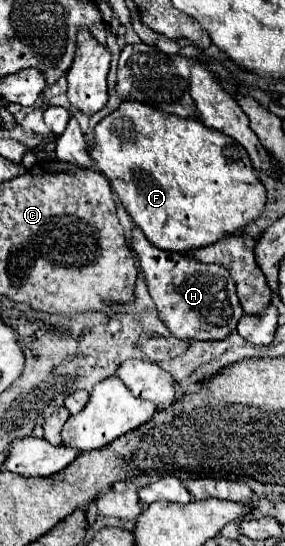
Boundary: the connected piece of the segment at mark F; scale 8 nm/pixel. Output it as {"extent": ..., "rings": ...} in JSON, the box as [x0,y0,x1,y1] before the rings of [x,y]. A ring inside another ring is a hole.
{"extent":[90,102,266,252],"rings":[[[122,102],[120,108],[116,112],[112,112],[110,116],[106,116],[96,128],[94,128],[94,142],[96,146],[92,146],[90,156],[94,160],[94,168],[100,170],[112,184],[112,188],[116,190],[118,198],[122,200],[124,208],[128,210],[130,218],[134,220],[134,224],[148,236],[148,240],[162,248],[162,250],[170,250],[170,252],[188,252],[188,250],[198,250],[210,244],[216,244],[218,240],[222,240],[224,236],[238,236],[250,222],[254,222],[266,204],[266,188],[264,184],[258,180],[254,166],[250,162],[250,156],[246,154],[246,150],[232,138],[228,138],[226,134],[218,132],[218,130],[210,130],[206,128],[198,118],[180,118],[176,114],[166,114],[162,110],[156,110],[144,102]]]}

